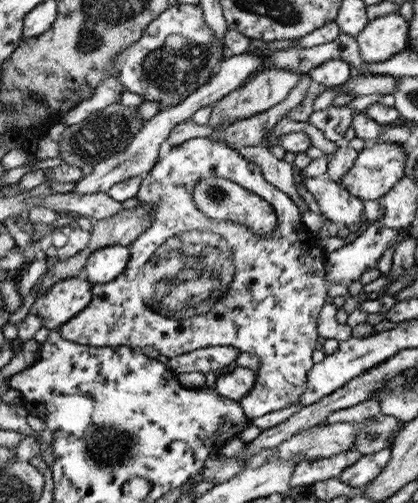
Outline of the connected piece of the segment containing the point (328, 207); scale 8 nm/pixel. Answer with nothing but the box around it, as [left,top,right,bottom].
[302,175,363,225]

